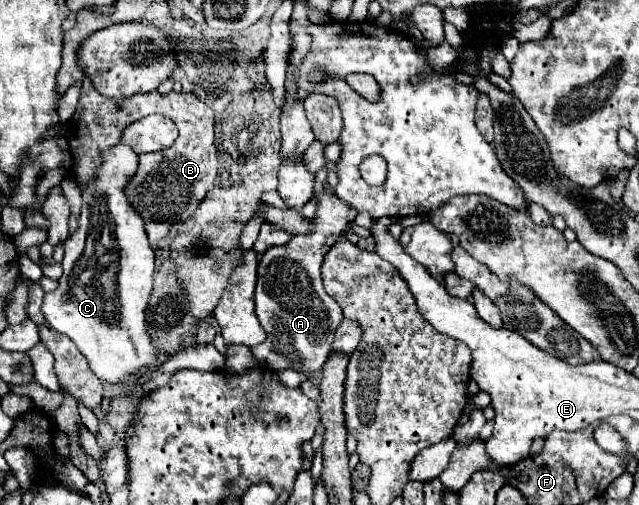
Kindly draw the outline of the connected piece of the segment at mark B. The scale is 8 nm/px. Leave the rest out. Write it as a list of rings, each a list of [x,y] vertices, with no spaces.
[[[85,78],[77,112],[67,124],[69,150],[75,162],[71,174],[77,184],[87,182],[101,162],[101,150],[117,144],[125,126],[149,114],[163,114],[171,118],[179,128],[179,138],[169,150],[139,155],[139,170],[137,176],[131,180],[127,194],[143,220],[165,220],[177,224],[191,218],[199,202],[213,188],[219,164],[213,146],[213,110],[207,104],[199,102],[195,94],[175,90],[171,90],[169,94],[159,94],[157,90],[153,90],[153,94],[133,94],[133,98],[111,100],[101,96]]]

